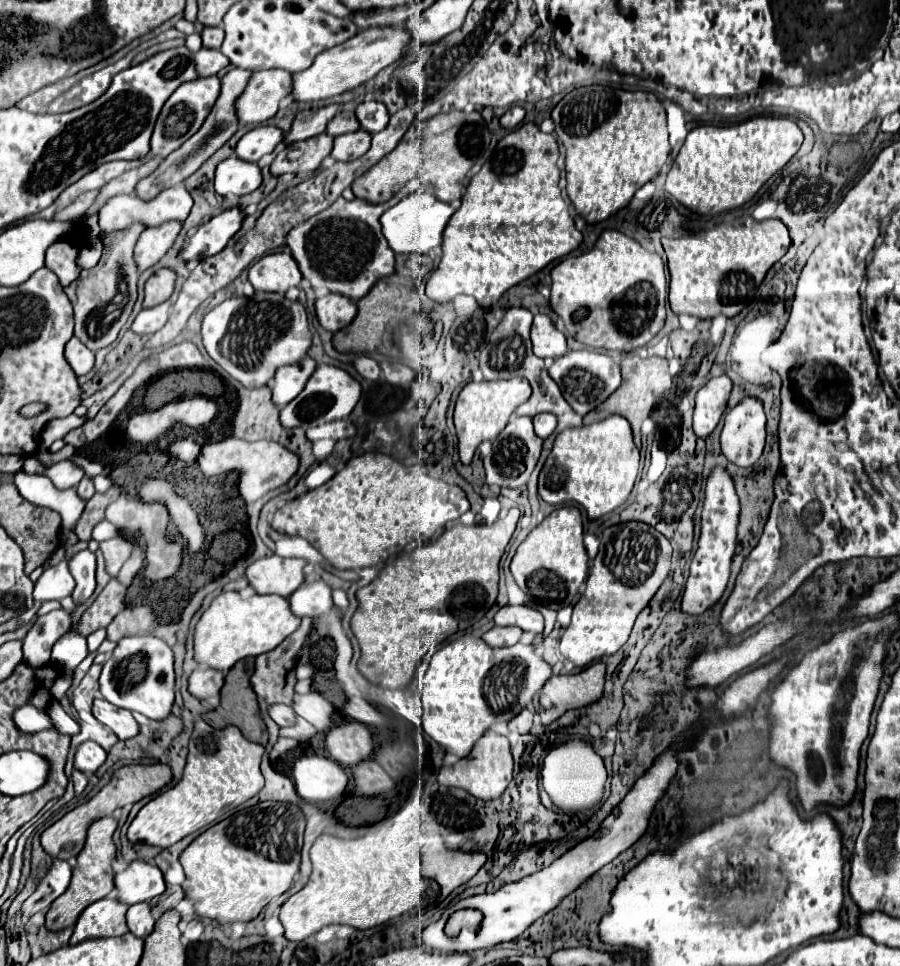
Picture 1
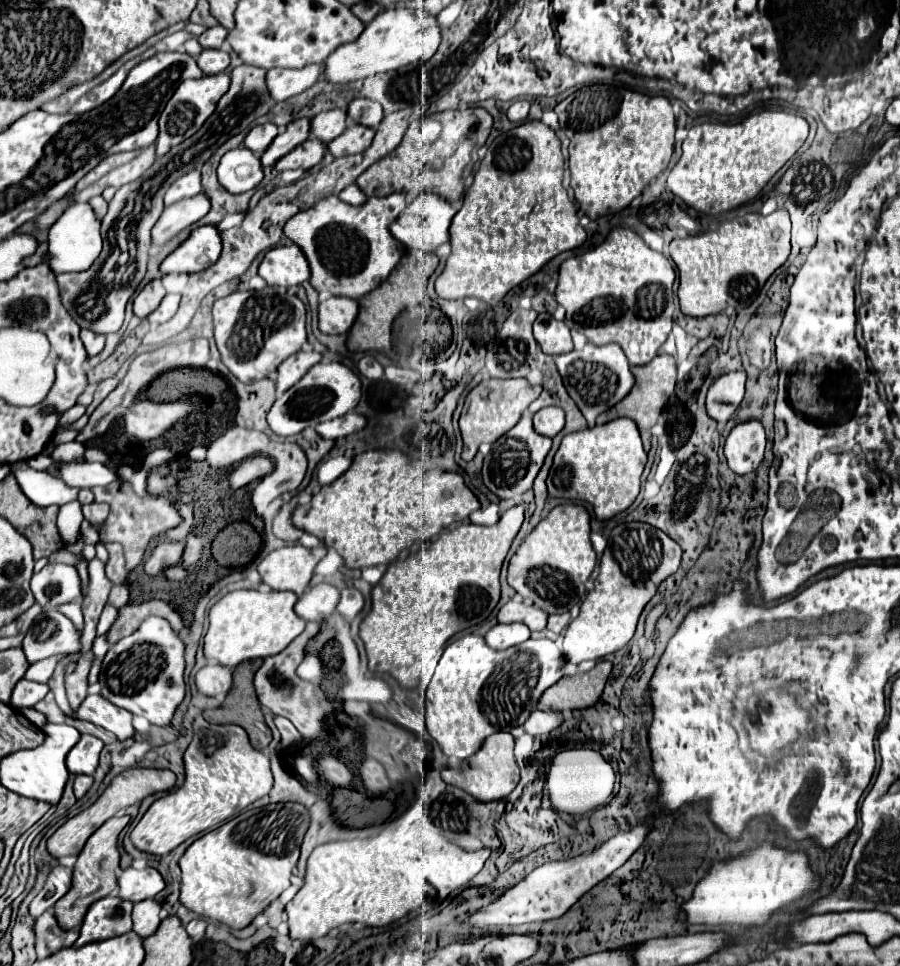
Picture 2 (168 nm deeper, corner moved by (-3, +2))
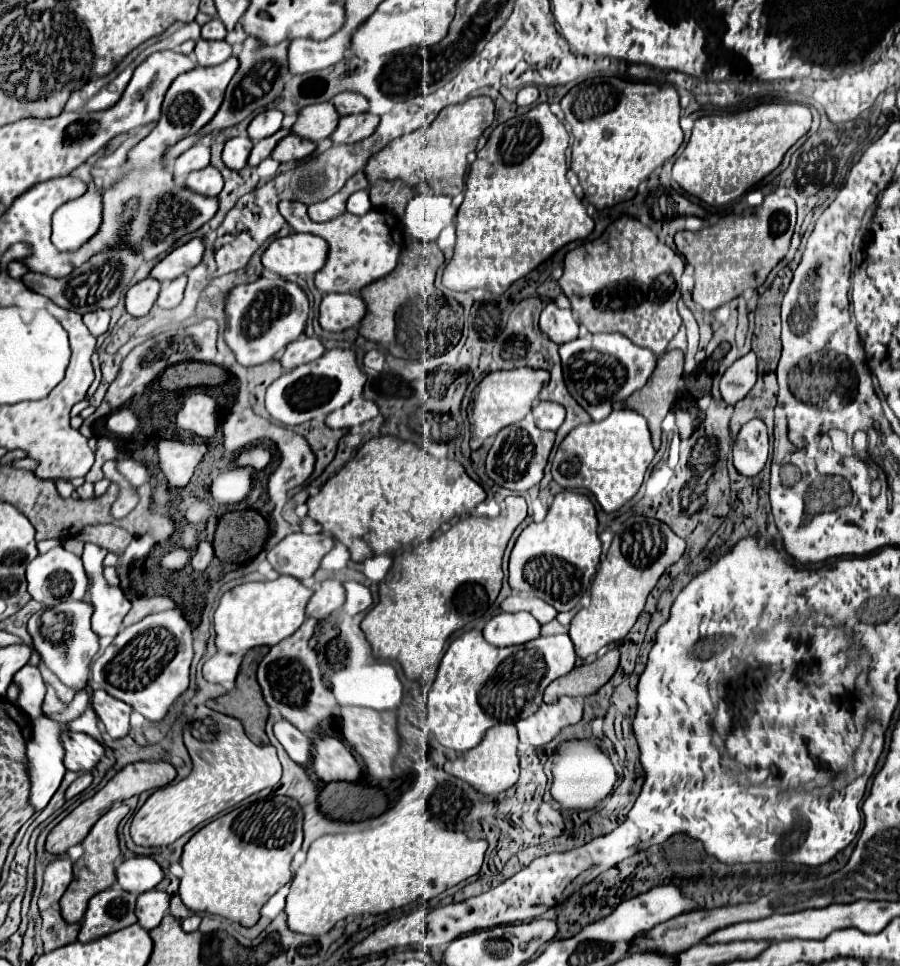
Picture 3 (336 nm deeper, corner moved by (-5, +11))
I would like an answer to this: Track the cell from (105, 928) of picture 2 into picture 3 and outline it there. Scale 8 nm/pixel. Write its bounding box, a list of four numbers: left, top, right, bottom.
[78,885,136,943]

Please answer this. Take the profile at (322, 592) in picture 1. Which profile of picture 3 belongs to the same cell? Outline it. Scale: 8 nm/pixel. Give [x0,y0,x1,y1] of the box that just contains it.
[306,579,344,619]

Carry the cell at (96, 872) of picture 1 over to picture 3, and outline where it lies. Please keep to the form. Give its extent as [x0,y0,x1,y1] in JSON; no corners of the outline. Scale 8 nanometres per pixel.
[60,805,128,923]

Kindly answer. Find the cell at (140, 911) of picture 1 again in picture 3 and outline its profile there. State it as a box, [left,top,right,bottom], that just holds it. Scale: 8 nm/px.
[136,889,170,931]

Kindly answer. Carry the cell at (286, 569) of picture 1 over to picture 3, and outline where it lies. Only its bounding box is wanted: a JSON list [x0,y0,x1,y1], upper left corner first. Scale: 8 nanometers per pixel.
[268,533,334,581]

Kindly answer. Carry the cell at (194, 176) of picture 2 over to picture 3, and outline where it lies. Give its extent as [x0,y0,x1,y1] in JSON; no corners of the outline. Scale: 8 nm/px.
[174,143,210,181]

